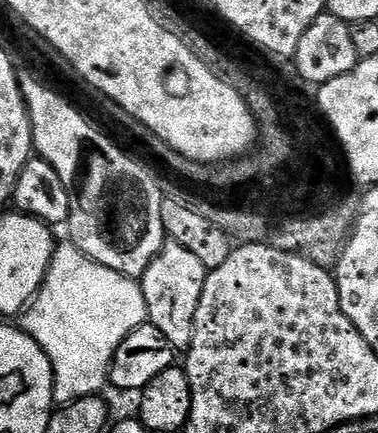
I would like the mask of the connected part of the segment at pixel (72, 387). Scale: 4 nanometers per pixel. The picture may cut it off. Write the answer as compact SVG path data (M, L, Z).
M72 242L59 243L54 250L48 274L42 288L26 311L21 313L20 327L32 337L50 359L54 371L55 405L67 405L85 396L97 396L107 387L110 363L124 338L142 324L147 323L146 303L141 283L137 279L108 270L92 258L88 258Z

